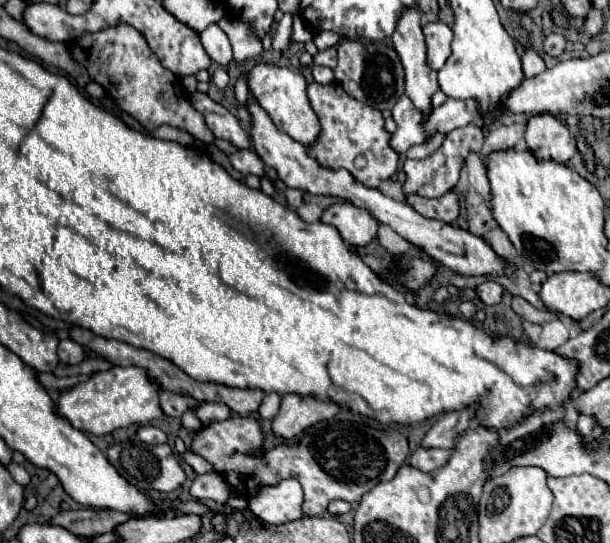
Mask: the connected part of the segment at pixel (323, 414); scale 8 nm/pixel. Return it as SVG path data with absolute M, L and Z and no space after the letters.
M284 394L282 406L278 416L272 422L272 430L276 436L284 440L298 436L312 424L320 420L332 418L340 410L334 402L322 402L314 396L298 396L298 394Z

